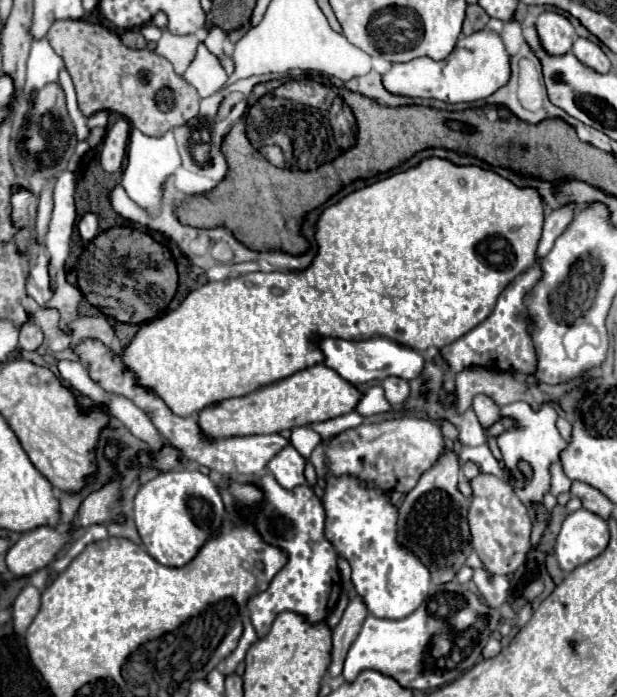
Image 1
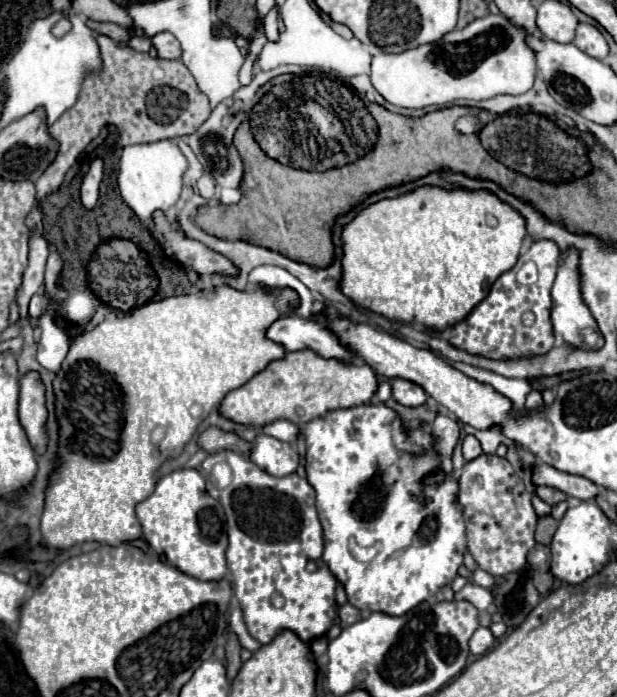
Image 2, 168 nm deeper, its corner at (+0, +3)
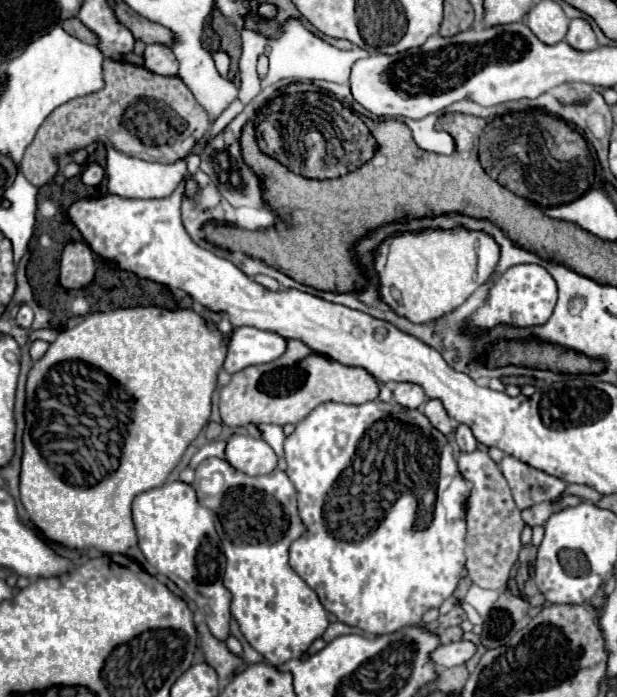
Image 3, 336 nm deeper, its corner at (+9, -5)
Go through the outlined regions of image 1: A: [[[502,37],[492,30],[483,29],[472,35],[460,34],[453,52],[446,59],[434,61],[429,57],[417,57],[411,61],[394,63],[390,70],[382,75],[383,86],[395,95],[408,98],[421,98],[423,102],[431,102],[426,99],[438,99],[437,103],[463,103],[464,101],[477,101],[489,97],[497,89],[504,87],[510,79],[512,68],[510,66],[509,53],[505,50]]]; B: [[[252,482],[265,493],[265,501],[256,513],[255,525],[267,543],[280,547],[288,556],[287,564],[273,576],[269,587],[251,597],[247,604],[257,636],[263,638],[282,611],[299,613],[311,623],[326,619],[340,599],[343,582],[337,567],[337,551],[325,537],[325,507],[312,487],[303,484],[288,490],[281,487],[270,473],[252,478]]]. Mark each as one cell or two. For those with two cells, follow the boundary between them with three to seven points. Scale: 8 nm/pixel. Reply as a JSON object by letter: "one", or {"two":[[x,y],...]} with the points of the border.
{"A":"one","B":"one"}

